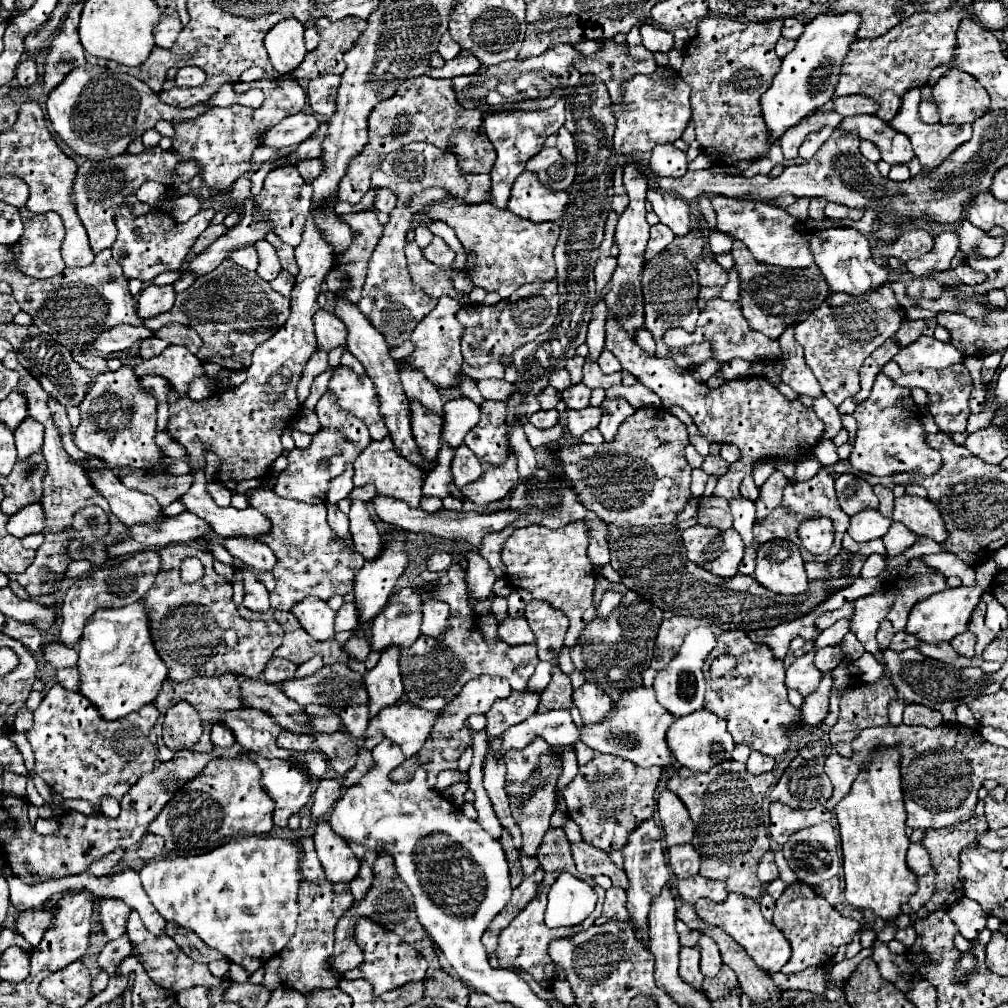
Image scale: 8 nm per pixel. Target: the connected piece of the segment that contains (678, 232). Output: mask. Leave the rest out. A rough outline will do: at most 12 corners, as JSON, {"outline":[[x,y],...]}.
{"outline":[[649,188],[647,200],[675,236],[689,232],[689,206],[675,194]]}

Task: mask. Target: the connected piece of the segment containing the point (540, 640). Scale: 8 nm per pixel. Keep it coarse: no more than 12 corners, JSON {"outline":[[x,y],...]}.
{"outline":[[531,600],[525,618],[539,660],[553,660],[563,646],[567,616]]}

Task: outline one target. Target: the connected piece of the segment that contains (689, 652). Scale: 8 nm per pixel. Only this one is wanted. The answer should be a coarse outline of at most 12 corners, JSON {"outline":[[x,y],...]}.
{"outline":[[711,628],[689,632],[653,682],[673,716],[703,708]]}

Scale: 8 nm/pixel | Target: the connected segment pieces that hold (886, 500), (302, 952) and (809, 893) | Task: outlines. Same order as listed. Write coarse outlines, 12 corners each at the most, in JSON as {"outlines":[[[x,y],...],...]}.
{"outlines":[[[873,486],[879,498],[879,512],[891,518],[893,500],[891,488]],[[311,834],[303,844],[299,920],[279,954],[293,990],[335,988],[335,924],[349,884],[327,882]],[[803,882],[773,914],[793,950],[785,974],[825,966],[863,930]]]}

